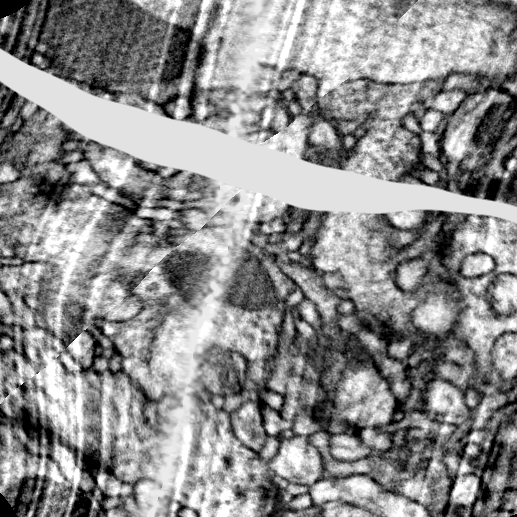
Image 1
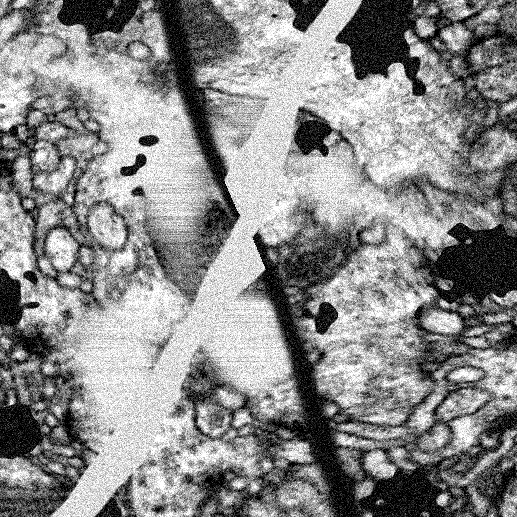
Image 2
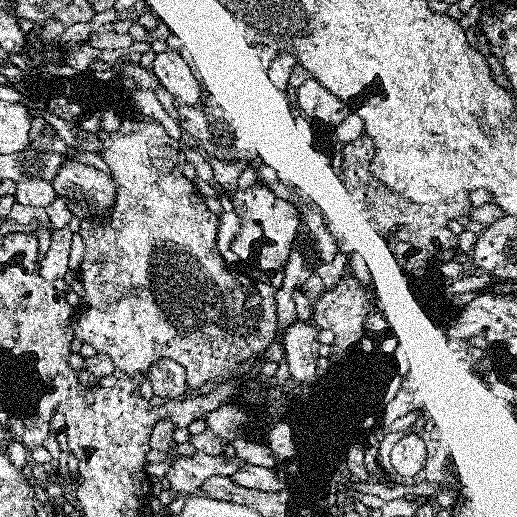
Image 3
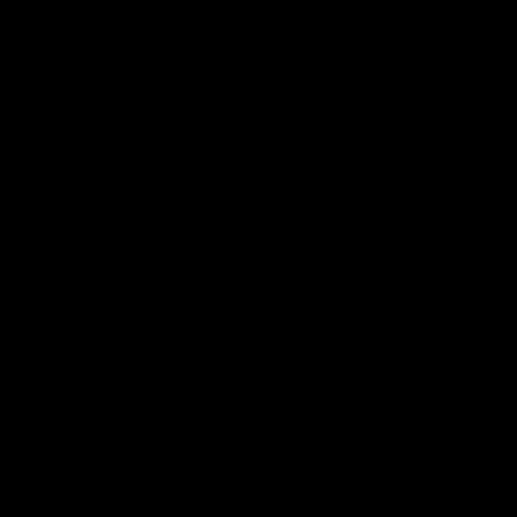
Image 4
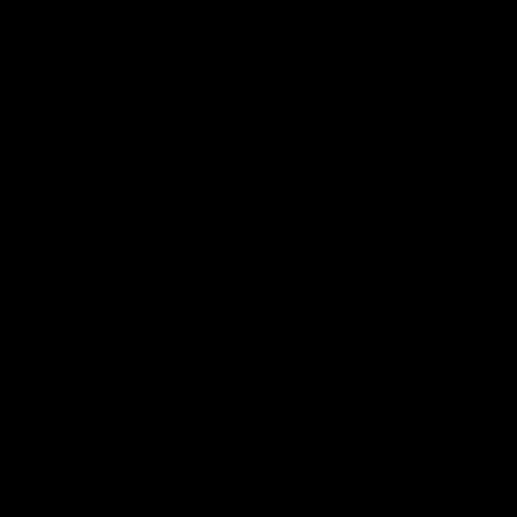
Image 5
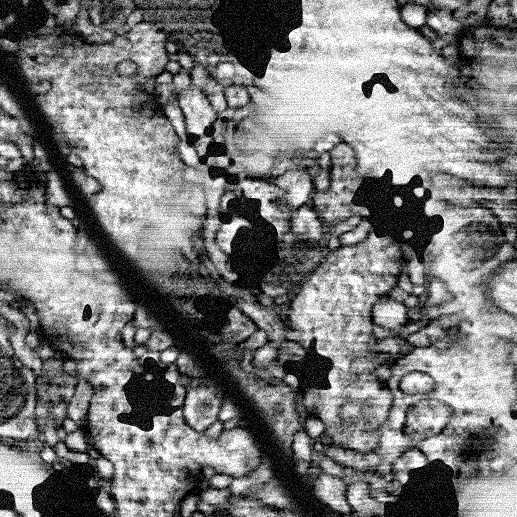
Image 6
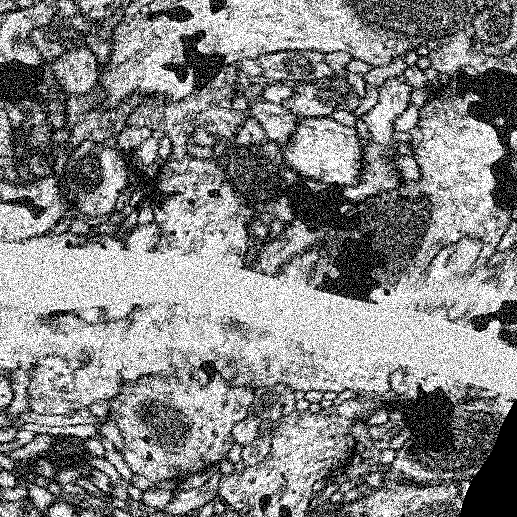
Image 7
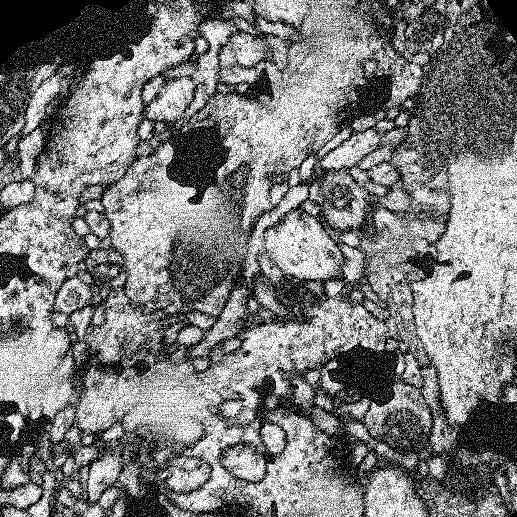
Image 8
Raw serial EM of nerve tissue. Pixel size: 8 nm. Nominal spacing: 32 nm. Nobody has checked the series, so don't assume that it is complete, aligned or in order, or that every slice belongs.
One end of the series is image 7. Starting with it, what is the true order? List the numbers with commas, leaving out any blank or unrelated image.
7, 2, 6, 8, 1, 3

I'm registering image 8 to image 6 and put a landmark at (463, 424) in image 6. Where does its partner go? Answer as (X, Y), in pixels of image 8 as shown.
(253, 493)

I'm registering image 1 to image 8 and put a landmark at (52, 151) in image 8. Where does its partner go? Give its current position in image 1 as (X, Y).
(114, 463)

